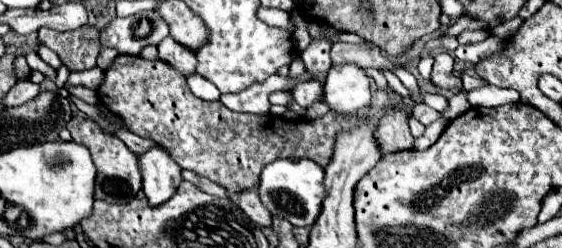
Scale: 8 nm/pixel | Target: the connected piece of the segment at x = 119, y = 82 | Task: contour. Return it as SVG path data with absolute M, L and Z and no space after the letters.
M116 56L96 92L100 104L120 116L130 132L158 142L182 168L214 180L230 194L258 186L262 168L276 158L310 158L326 166L332 156L334 136L338 134L338 114L334 112L306 122L286 122L272 114L264 118L240 114L228 110L222 102L196 98L178 70L166 62L148 62L140 56Z

